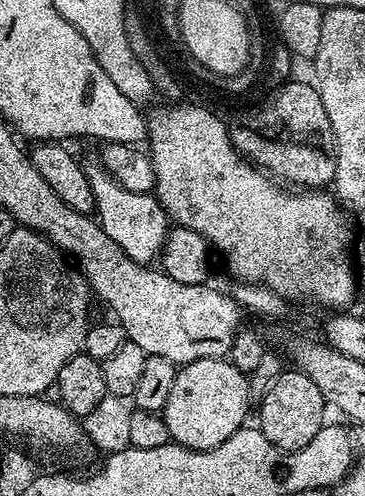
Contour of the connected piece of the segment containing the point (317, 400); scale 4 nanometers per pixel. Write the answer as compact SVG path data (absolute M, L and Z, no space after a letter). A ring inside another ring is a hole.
M284 370L280 374L280 378L274 383L272 390L268 390L268 394L264 394L257 412L256 424L261 428L264 438L268 438L268 442L272 442L272 446L285 452L295 452L308 446L308 442L312 442L312 438L316 438L316 434L328 420L326 417L328 405L326 399L320 394L320 389L316 387L316 382L312 382L312 378L308 378L308 374L297 370Z

